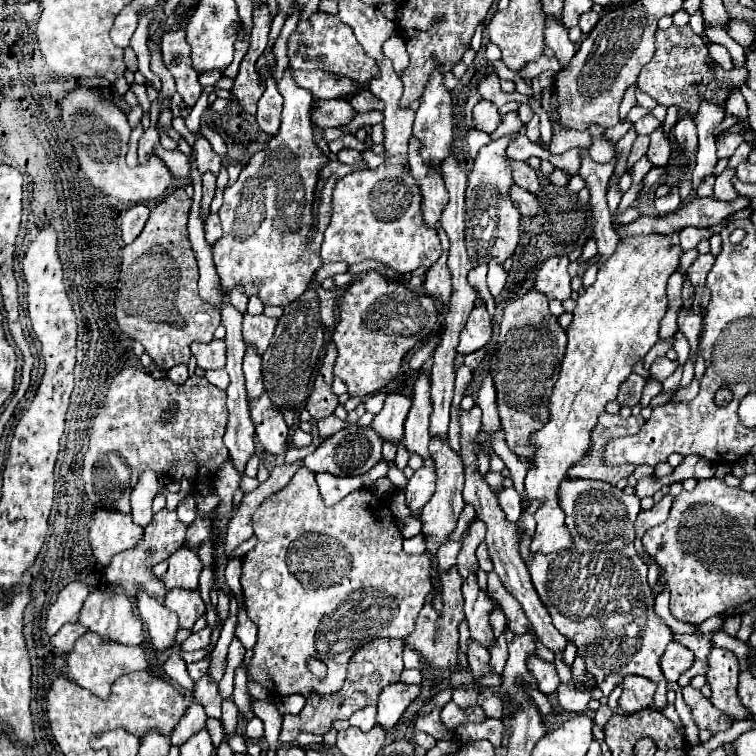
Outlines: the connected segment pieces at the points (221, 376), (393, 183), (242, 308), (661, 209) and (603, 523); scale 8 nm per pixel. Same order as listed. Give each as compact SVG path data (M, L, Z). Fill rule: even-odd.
M206 372L206 378L208 378L208 382L212 382L216 388L222 388L222 390L226 390L228 384L230 384L228 372Z
M386 158L386 162L374 170L356 170L340 178L334 186L332 196L332 218L324 232L322 242L322 260L324 262L346 262L358 264L368 258L376 258L386 266L398 272L412 272L416 268L430 268L442 254L438 232L422 224L422 210L420 210L420 190L416 180L404 172L404 162L398 158Z
M241 286L234 288L229 292L230 303L242 314L247 310L249 298L244 294L244 289Z
M672 188L672 192L670 192L670 194L666 194L666 196L662 196L662 198L656 198L654 208L656 208L656 212L658 212L660 216L664 216L664 214L674 212L674 210L678 208L678 204L680 204L678 188Z
M566 480L560 486L560 506L566 514L566 526L570 534L574 536L574 546L562 552L554 554L530 554L528 544L530 536L534 534L536 523L534 512L537 510L537 502L530 502L528 512L522 514L518 520L520 528L520 552L522 558L528 564L532 584L540 596L540 600L546 604L552 624L568 638L574 640L578 646L578 652L586 658L586 670L594 674L598 688L604 692L604 696L610 694L610 690L616 686L616 678L624 678L628 674L644 676L652 682L656 682L658 690L654 694L656 708L664 708L668 704L666 700L666 678L662 676L662 668L658 668L658 660L662 658L662 652L666 650L666 644L674 640L672 630L664 624L660 616L654 612L654 594L648 588L646 570L648 566L638 558L634 550L634 520L640 512L640 500L628 492L620 490L608 482L602 480Z

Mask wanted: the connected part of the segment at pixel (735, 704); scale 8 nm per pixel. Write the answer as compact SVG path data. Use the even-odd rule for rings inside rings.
M716 648L708 656L708 674L706 680L712 688L712 704L730 716L732 720L744 720L750 716L750 710L738 698L738 676L740 664L734 652L726 648Z

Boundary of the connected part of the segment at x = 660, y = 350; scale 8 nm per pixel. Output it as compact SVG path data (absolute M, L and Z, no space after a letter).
M672 338L670 340L660 340L644 358L642 358L642 364L644 364L644 370L650 370L650 366L652 366L652 362L656 360L656 358L660 358L660 356L666 356L666 352L668 352L668 348L672 348Z

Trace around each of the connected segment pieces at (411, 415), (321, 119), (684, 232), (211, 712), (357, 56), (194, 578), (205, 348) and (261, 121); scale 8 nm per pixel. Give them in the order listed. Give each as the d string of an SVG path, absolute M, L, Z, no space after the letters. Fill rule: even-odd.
M420 370L416 384L414 384L414 398L412 408L408 412L406 424L404 424L404 444L410 452L418 452L422 458L426 458L428 452L428 420L430 420L430 372Z
M332 98L332 100L318 100L318 108L312 108L312 122L320 128L330 126L346 126L358 112L352 108L350 100L346 98Z
M688 226L688 228L682 228L680 230L680 246L684 248L684 250L692 250L692 248L696 248L696 244L700 242L700 240L708 240L710 238L710 232L708 230L702 230L702 228L694 228L694 226Z
M204 674L200 680L196 680L194 696L196 696L196 700L204 706L206 716L220 718L222 696L220 696L220 690L218 690L218 682L214 682L214 680L210 678L210 674Z
M316 12L310 16L306 22L298 22L296 32L288 40L288 58L290 66L294 70L314 70L322 68L328 72L334 72L338 76L348 76L356 82L360 82L360 90L368 86L370 78L378 74L378 68L372 58L368 58L362 50L362 46L356 42L356 36L352 28L346 28L338 16L326 14L326 12Z
M188 546L178 548L170 558L154 566L154 574L164 582L168 590L172 588L196 590L200 572L202 562L198 562L198 554Z
M212 340L210 344L192 344L192 356L198 360L198 366L204 370L224 368L226 366L226 342Z
M266 66L266 90L262 94L262 100L258 100L258 110L256 110L256 120L258 126L274 136L280 130L280 114L282 114L282 94L276 88L276 80L272 76L276 66Z

